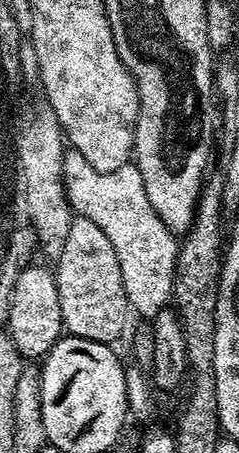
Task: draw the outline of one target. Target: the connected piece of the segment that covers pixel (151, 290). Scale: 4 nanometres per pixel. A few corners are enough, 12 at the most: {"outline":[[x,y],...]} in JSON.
{"outline":[[62,156],[70,209],[116,260],[131,311],[171,305],[179,239],[136,164]]}

